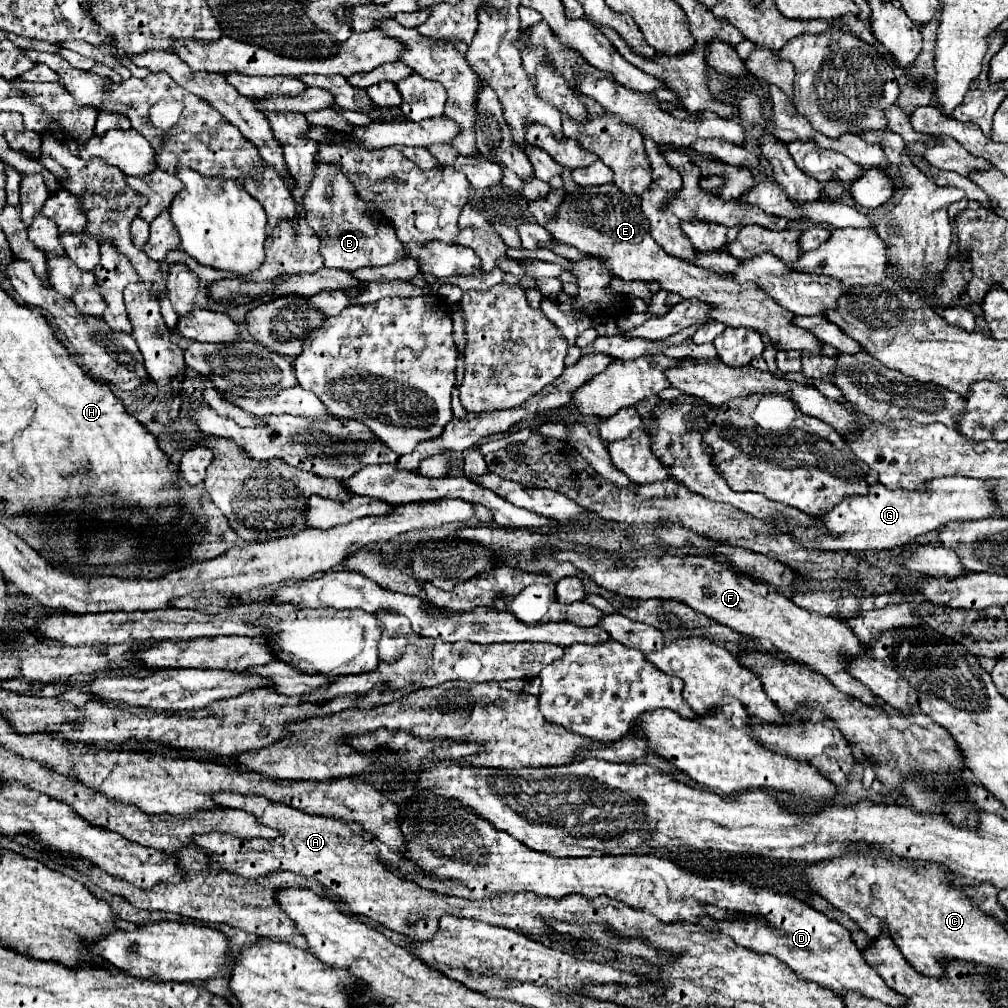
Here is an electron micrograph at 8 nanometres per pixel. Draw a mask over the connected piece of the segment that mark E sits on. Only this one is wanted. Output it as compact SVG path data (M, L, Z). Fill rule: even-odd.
M614 184L604 186L578 186L574 192L566 194L556 214L546 224L550 236L558 242L566 242L584 254L600 254L606 258L608 266L620 280L644 280L658 282L664 290L676 292L686 300L700 300L708 304L710 320L722 322L726 326L744 326L756 332L766 332L772 340L780 342L782 350L814 352L820 354L820 342L808 330L792 326L792 314L780 304L772 302L768 294L760 292L756 284L738 284L730 274L720 274L708 268L694 266L686 260L670 256L656 244L648 230L648 218L640 210L640 196L622 194Z

